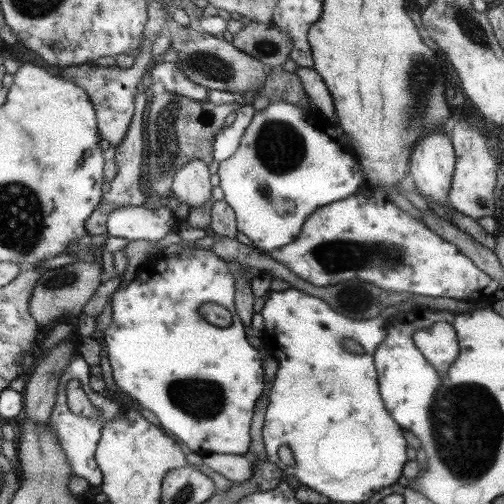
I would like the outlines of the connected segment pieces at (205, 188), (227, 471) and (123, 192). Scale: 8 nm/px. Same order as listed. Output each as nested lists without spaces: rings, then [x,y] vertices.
[[[194,159],[175,175],[172,192],[192,210],[213,199],[210,176],[206,161]]]
[[[210,454],[204,456],[202,462],[206,467],[212,468],[214,473],[221,474],[233,483],[244,484],[254,474],[252,459],[245,455]]]
[[[140,92],[138,96],[135,96],[135,114],[131,120],[127,136],[116,145],[114,161],[118,168],[118,175],[112,182],[110,182],[108,188],[105,189],[103,194],[103,200],[99,203],[99,206],[95,208],[91,216],[88,216],[87,222],[84,227],[87,228],[88,233],[92,235],[92,238],[100,236],[100,234],[106,234],[106,220],[110,217],[112,212],[120,207],[126,206],[142,206],[146,202],[146,194],[142,190],[142,162],[144,162],[144,148],[146,148],[146,140],[144,140],[144,114],[146,114],[146,106],[148,106],[148,98],[144,96],[144,92]]]

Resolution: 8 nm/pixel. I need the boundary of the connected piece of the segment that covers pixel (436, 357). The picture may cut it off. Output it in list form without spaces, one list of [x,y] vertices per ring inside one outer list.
[[[447,321],[438,322],[416,333],[416,344],[420,345],[420,351],[444,376],[448,368],[456,361],[460,353],[457,332]]]

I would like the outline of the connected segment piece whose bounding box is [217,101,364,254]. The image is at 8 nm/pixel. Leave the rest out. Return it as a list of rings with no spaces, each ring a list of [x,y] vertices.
[[[284,101],[270,103],[266,108],[255,112],[251,124],[244,131],[243,142],[236,154],[222,161],[218,170],[220,188],[226,201],[236,214],[238,231],[252,240],[252,246],[268,254],[287,244],[294,243],[303,230],[306,219],[320,206],[347,199],[364,187],[354,154],[348,154],[345,141],[334,140],[324,132],[325,121],[318,124],[305,110]]]

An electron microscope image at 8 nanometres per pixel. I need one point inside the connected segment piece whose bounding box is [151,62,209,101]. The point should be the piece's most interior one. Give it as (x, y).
(167, 73)

